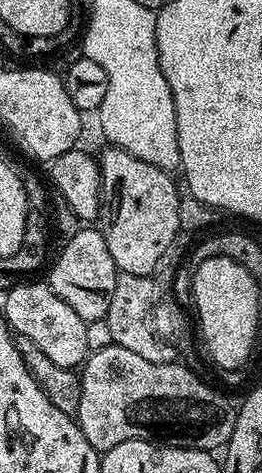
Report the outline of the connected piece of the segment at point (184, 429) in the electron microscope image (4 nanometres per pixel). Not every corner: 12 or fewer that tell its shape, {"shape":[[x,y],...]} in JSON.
{"shape":[[117,346],[81,367],[77,422],[121,441],[226,448],[234,406],[182,362]]}

